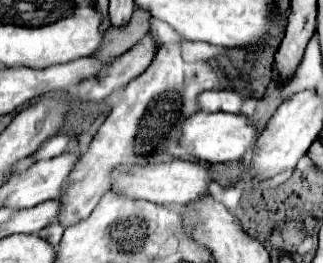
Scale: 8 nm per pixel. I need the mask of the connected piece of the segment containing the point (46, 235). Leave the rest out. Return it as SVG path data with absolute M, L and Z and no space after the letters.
M53 223L53 225L47 225L47 229L41 229L37 235L41 237L41 239L47 239L49 243L53 243L53 245L57 245L59 243L59 239L61 239L61 235L63 235L63 227L61 225L57 225L57 223Z

